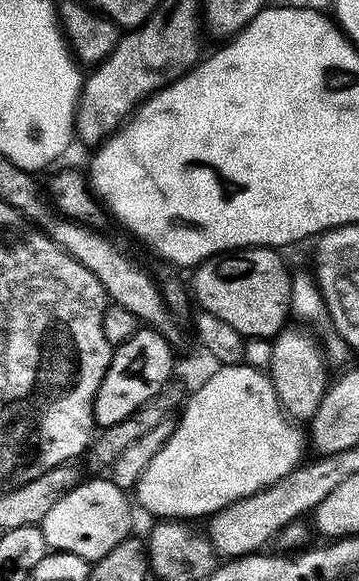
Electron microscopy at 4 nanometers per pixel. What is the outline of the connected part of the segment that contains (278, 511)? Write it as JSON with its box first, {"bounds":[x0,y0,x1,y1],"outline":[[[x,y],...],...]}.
{"bounds":[208,467,323,559],"outline":[[[299,467],[280,478],[268,491],[240,499],[235,505],[213,514],[208,521],[208,540],[215,554],[222,559],[237,559],[247,553],[259,552],[263,548],[262,544],[274,532],[275,536],[293,521],[299,520],[303,516],[301,513],[309,514],[313,511],[323,498],[312,491],[309,484],[311,474],[305,473],[304,469]]]}

